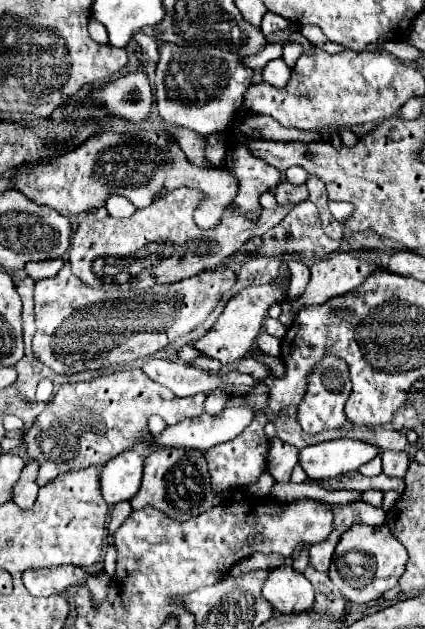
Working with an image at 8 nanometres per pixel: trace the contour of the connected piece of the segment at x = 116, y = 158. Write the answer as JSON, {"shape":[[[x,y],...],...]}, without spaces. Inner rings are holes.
{"shape":[[[137,130],[137,132],[101,132],[89,138],[83,146],[59,156],[57,160],[19,172],[19,192],[37,204],[47,204],[63,216],[75,216],[99,208],[109,194],[125,196],[135,208],[145,208],[155,196],[187,186],[199,188],[205,198],[195,210],[195,224],[203,230],[219,224],[225,206],[235,196],[235,177],[223,170],[197,168],[187,162],[181,148],[167,136],[165,130]]]}

